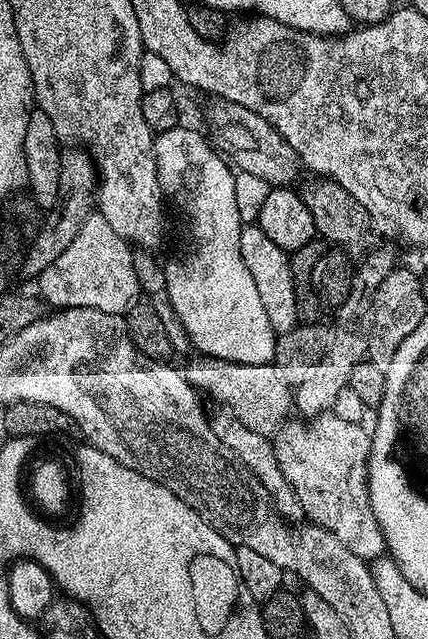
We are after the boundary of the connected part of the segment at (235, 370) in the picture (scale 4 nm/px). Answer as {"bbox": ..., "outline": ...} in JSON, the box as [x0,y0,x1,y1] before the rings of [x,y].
{"bbox":[182,355,293,438],"outline":[[[195,355],[195,358],[188,363],[187,369],[182,370],[184,379],[191,384],[191,388],[200,394],[212,397],[219,405],[227,408],[226,412],[230,416],[241,419],[249,431],[257,431],[257,435],[274,438],[284,423],[289,420],[293,413],[293,388],[289,383],[285,383],[275,364],[254,365],[253,363],[241,363],[240,361],[230,361],[220,357],[208,357],[206,355]]]}

